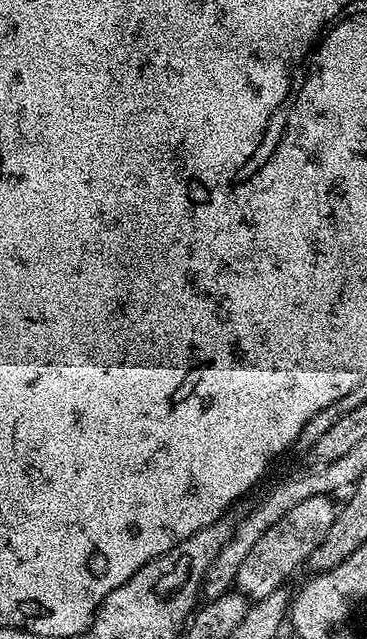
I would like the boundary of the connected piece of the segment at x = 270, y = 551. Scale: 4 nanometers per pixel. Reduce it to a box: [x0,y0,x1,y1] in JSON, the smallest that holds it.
[235,496,337,602]

